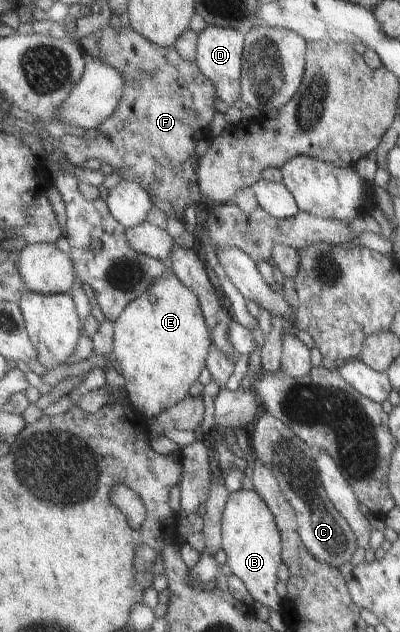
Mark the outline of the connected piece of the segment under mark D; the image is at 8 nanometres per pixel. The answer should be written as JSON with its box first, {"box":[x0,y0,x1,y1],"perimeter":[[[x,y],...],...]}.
{"box":[195,25,245,107],"perimeter":[[[206,25],[198,34],[195,62],[201,72],[213,82],[216,94],[229,107],[240,98],[240,74],[244,54],[245,34],[233,28]]]}

